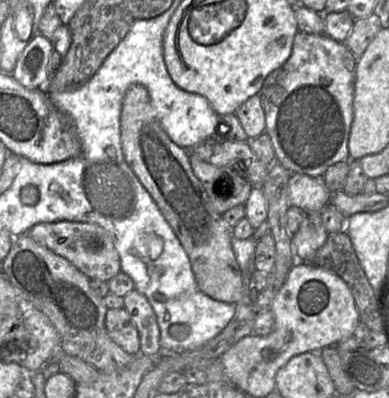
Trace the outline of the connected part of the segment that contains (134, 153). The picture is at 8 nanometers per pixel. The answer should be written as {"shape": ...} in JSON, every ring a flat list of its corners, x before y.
{"shape":[[139,84,126,92,120,116,124,158,157,204,187,254,198,288,214,300,237,304,245,295,245,277,232,247,232,228,211,204,192,171,189,152,174,143,163,129,148,90]]}

